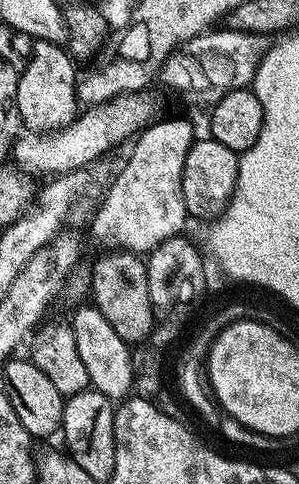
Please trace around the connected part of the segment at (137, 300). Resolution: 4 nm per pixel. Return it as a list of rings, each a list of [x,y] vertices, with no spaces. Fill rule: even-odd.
[[[107,252],[104,258],[95,262],[95,268],[89,273],[89,298],[99,309],[101,316],[109,320],[109,324],[117,331],[117,336],[129,344],[143,344],[151,337],[157,325],[157,311],[149,300],[149,280],[147,279],[147,263],[138,254],[130,252]]]

